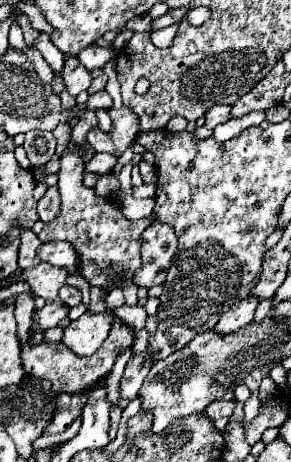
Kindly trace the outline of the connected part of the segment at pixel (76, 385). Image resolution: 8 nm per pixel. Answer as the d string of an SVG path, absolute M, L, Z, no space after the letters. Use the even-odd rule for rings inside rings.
M115 321L115 325L111 327L111 333L109 333L109 339L89 357L79 357L79 355L71 353L63 343L43 341L37 347L31 347L29 343L25 343L23 353L21 353L21 363L29 375L33 375L37 379L51 381L55 395L59 395L59 393L85 393L109 375L117 355L121 355L125 349L131 349L131 345L133 345L133 329L121 321Z

